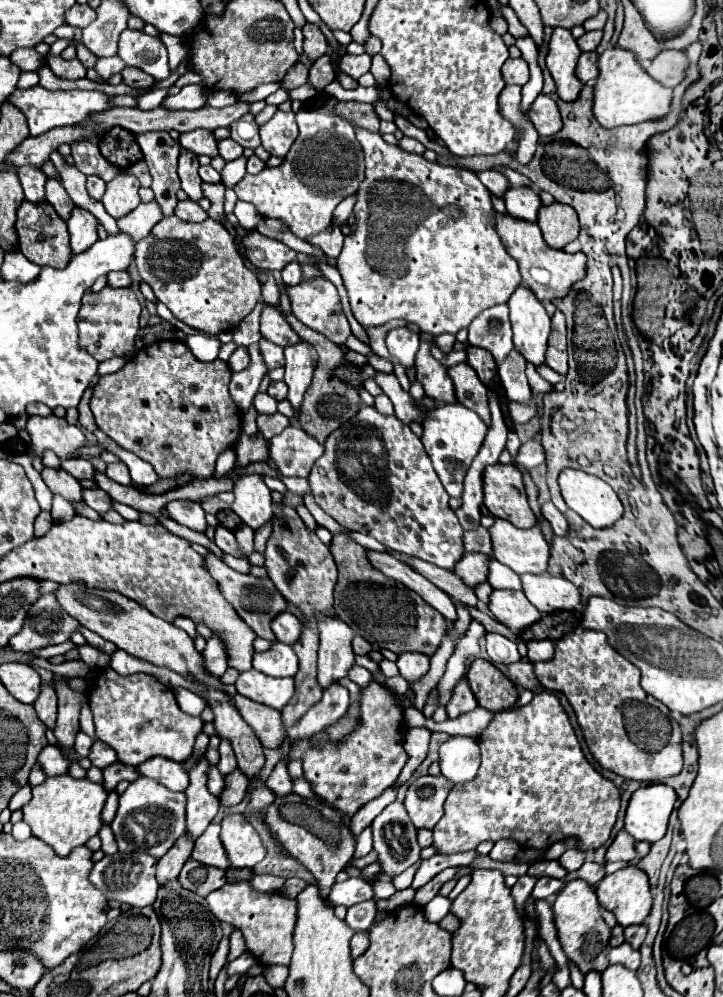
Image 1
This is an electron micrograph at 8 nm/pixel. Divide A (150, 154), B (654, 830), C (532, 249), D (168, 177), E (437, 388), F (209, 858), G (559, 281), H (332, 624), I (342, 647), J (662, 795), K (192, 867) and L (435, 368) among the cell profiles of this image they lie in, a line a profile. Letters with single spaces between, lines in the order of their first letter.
A D
B J
C G
E L
F
H I
K

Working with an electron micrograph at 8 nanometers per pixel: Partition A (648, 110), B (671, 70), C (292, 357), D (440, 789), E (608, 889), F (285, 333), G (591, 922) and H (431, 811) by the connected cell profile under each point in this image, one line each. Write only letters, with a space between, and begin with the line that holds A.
A
B
C
D H
E
F
G

